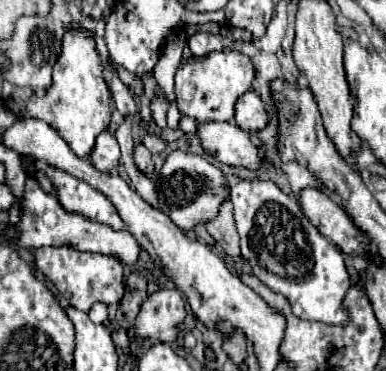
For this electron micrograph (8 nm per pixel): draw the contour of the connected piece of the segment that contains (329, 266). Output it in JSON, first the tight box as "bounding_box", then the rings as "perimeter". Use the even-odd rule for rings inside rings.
{"bounding_box":[232,180,350,326],"perimeter":[[[242,180],[232,186],[232,204],[242,256],[252,266],[254,276],[274,292],[286,296],[294,316],[324,322],[328,326],[346,326],[350,316],[342,306],[342,300],[350,286],[350,274],[346,270],[344,256],[336,244],[332,244],[318,232],[316,226],[310,224],[296,198],[284,194],[270,180]],[[266,234],[272,234],[274,238],[272,256],[276,258],[276,266],[272,268],[262,268],[260,264],[262,248],[268,248],[270,252],[270,246],[264,242]]]}

